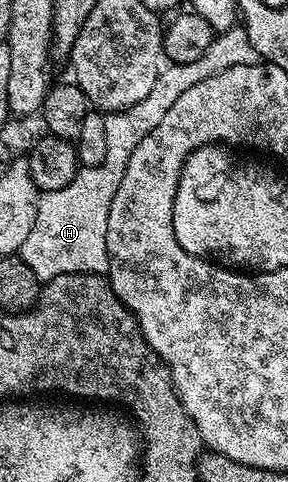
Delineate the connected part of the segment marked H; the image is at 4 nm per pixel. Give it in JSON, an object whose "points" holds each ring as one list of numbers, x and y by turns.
{"points":[[246,27,229,28,227,32,215,35,212,46,208,46,208,50,204,50,196,62,167,63,159,71,156,86,152,86,152,94,148,94,144,102,136,102,136,106,126,108,123,112,109,113,104,122,104,134,108,134,108,154,104,162,95,168,79,170,72,182,64,186,64,190,39,195,32,234,28,234,20,250,23,262,33,270,36,278,45,282,60,274,73,272,109,273,110,255,106,241,108,209,112,206,112,198,116,198,120,178,124,178,128,158,132,158,132,150,136,150,140,138,148,135,164,119,164,114,168,114,169,108,191,86,196,86,196,82,204,82,204,78,212,78,212,74,220,74,220,70,228,70,232,66,252,66,259,60,258,51,256,46,252,46,252,38,248,38]]}

